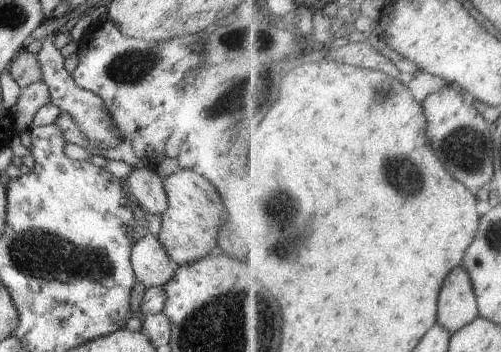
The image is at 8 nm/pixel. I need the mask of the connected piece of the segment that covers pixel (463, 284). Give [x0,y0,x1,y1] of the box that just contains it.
[439,265,482,333]

